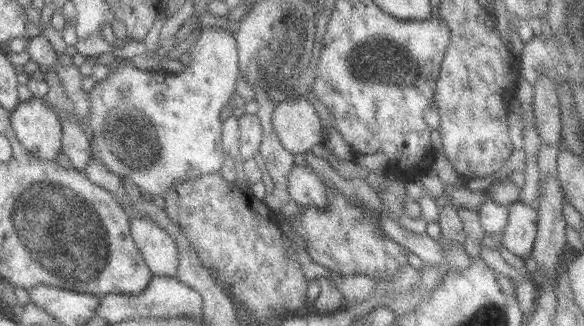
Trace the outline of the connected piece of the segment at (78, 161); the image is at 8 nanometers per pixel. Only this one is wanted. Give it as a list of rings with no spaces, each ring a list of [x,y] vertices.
[[[58,115],[61,124],[61,150],[74,169],[81,171],[89,163],[91,149],[88,140],[76,121],[66,115]]]

